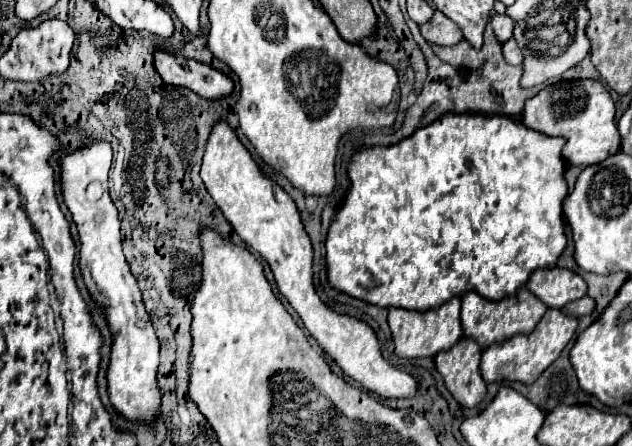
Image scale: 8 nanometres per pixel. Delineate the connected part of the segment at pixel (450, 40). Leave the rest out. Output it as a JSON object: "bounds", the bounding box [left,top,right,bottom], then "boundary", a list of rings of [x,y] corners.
{"bounds":[420,10,464,46],"boundary":[[[440,10],[434,12],[432,20],[420,26],[420,32],[424,40],[440,46],[454,46],[464,38],[460,28],[456,28],[456,24],[452,24],[452,20],[448,20],[448,16],[444,16]]]}

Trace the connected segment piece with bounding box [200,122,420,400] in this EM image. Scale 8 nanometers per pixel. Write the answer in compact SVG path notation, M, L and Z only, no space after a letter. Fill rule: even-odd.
M220 122L212 128L212 134L206 144L200 178L204 180L204 186L212 196L214 204L232 224L234 234L238 234L248 248L256 250L270 264L280 294L296 310L296 314L304 322L304 328L320 344L320 348L340 366L340 370L358 384L362 384L364 390L384 400L414 398L420 388L418 380L390 366L382 358L374 330L354 316L334 312L318 298L314 288L312 244L304 230L296 204L280 186L270 182L258 170L258 164L250 158L248 150L240 144L238 136L226 122Z

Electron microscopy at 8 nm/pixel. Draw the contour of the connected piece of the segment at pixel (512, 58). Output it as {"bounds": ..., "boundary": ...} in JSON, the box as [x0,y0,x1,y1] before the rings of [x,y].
{"bounds":[502,38,522,66],"boundary":[[[510,38],[502,46],[502,52],[504,52],[504,58],[506,58],[508,64],[512,64],[512,66],[520,66],[522,64],[522,52],[520,52],[520,48],[518,48],[518,44],[516,44],[514,38]]]}

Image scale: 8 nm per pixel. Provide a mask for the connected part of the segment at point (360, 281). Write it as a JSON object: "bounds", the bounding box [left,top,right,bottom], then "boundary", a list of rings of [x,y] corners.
{"bounds":[326,114,568,310],"boundary":[[[444,114],[436,122],[418,128],[412,136],[400,140],[394,146],[376,146],[370,150],[362,150],[352,158],[348,166],[350,174],[350,190],[342,208],[338,210],[334,222],[330,224],[326,238],[326,270],[330,284],[354,298],[376,306],[396,306],[406,310],[432,310],[440,304],[448,302],[452,296],[464,296],[464,292],[480,292],[480,296],[488,300],[502,300],[504,296],[512,296],[518,288],[526,286],[530,274],[538,268],[556,268],[560,254],[566,248],[566,232],[564,232],[564,216],[562,202],[568,194],[568,184],[564,180],[564,158],[562,158],[564,140],[544,136],[536,130],[524,128],[522,122],[512,120],[508,116],[496,114]]]}

